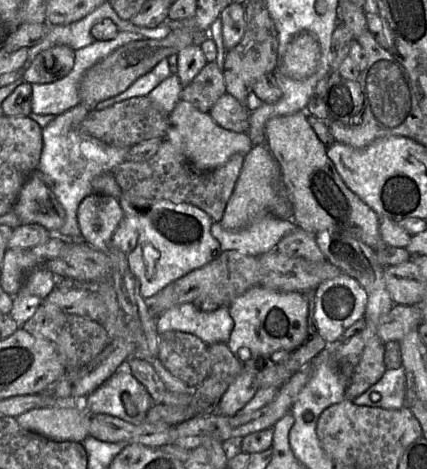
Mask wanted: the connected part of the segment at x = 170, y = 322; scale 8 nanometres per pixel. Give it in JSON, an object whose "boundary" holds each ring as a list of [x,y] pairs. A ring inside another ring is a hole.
{"boundary":[[[194,303],[174,306],[156,318],[159,334],[178,330],[199,337],[207,345],[226,342],[234,327],[233,319],[226,306],[205,312]]]}

